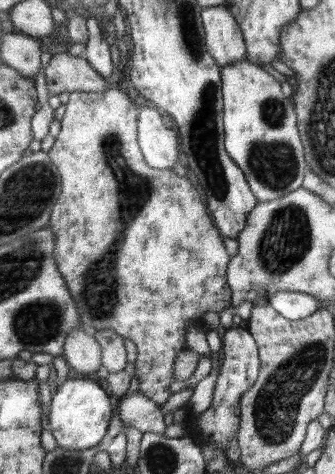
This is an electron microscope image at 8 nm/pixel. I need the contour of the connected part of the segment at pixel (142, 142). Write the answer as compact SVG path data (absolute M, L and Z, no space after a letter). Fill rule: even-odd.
M149 106L137 108L137 140L147 164L157 169L171 169L182 159L177 132L163 123L162 111Z

